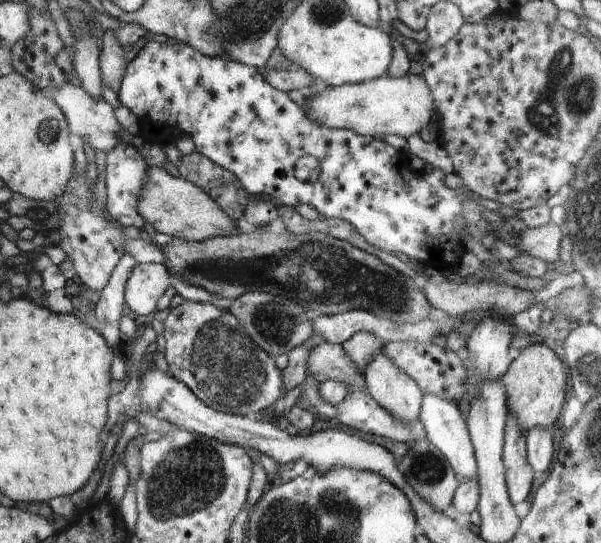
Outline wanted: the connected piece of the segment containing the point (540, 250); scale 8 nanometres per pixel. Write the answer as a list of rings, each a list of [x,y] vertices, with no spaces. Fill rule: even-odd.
[[[552,221],[539,228],[526,228],[518,234],[514,234],[516,238],[520,239],[516,248],[533,258],[544,259],[547,263],[558,261],[560,242],[564,233],[564,227]]]

